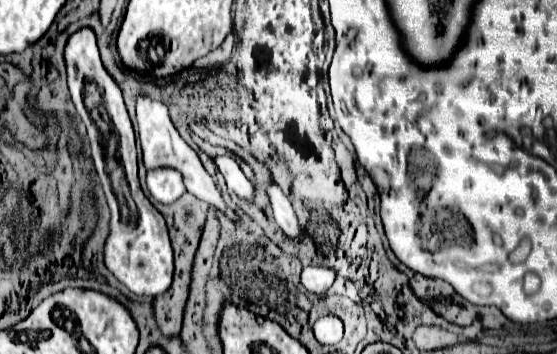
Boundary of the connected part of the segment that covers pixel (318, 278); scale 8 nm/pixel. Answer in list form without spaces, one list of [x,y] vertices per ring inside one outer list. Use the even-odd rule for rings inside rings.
[[[305,267],[301,273],[303,287],[311,293],[317,293],[317,295],[325,295],[327,289],[333,285],[333,281],[335,281],[335,271],[331,271],[331,269]]]

